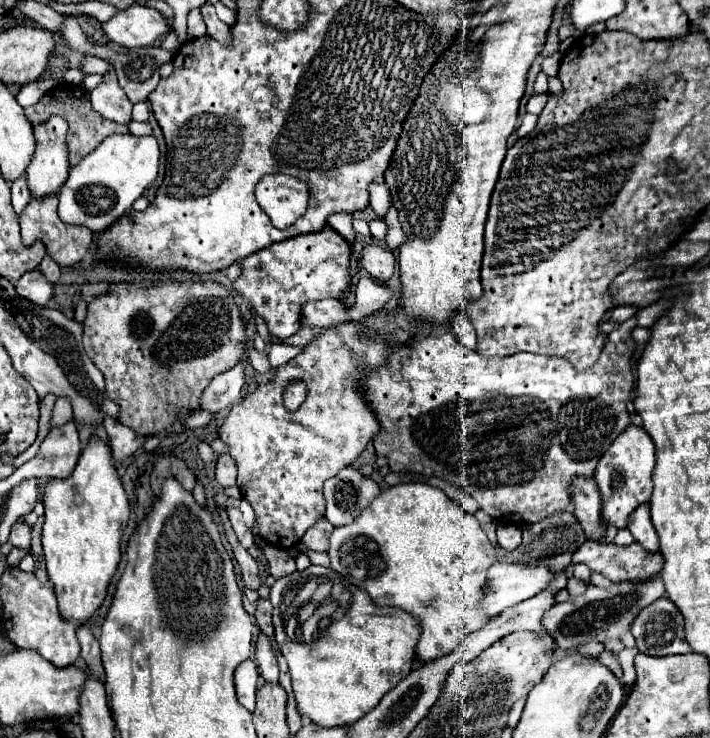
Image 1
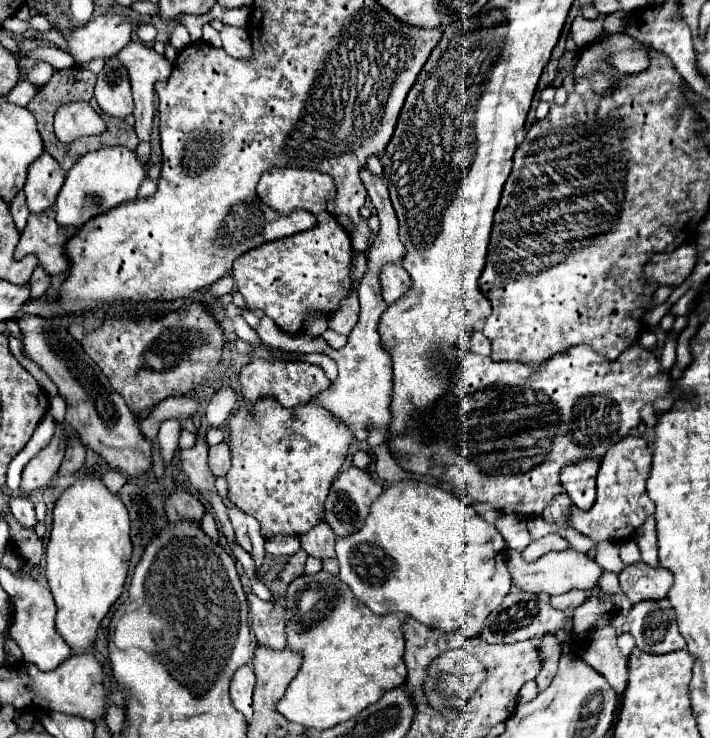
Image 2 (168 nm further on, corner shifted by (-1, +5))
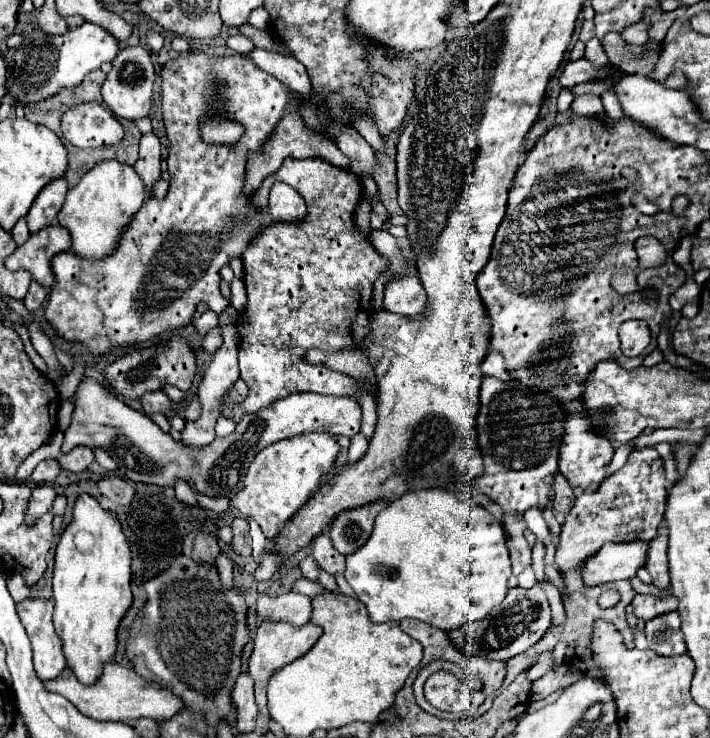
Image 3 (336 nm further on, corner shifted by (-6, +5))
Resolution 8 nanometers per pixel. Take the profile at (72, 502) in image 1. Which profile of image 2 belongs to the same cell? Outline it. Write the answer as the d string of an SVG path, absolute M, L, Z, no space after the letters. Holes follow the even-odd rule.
M97 473L77 479L53 507L45 575L57 603L57 631L73 651L93 645L101 619L123 593L131 559L129 529L131 519L125 503L105 487Z

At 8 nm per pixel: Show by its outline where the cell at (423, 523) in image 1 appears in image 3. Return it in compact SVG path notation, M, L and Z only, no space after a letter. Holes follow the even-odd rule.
M444 489L410 491L388 503L388 507L376 517L376 527L368 543L354 555L346 557L344 571L346 581L366 605L370 621L384 623L412 617L442 631L484 619L484 615L500 605L508 593L510 575L512 567L502 523L480 503L460 499Z

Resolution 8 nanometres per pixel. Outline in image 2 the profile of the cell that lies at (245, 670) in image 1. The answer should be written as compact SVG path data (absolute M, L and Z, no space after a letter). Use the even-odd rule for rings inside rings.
M243 665L235 671L231 679L231 699L235 709L239 709L247 721L251 721L253 707L251 707L251 695L255 687L255 673L251 665Z

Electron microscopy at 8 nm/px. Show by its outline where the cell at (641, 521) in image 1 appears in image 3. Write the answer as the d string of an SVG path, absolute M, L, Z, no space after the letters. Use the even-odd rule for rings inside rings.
M658 535L656 539L650 541L646 569L650 571L652 583L658 589L670 589L670 579L668 579L668 537L666 535Z

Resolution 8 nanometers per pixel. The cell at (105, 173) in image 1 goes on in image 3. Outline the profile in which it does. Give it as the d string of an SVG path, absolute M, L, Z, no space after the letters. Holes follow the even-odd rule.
M116 161L98 163L94 171L88 171L80 183L68 191L66 203L58 213L58 223L70 231L72 253L88 261L102 261L112 255L144 199L144 185L134 167Z

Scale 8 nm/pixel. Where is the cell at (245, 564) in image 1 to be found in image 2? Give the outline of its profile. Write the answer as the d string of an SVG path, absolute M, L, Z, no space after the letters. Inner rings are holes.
M197 437L195 447L181 451L181 465L183 465L183 471L185 471L187 479L191 481L191 485L203 495L205 501L211 503L215 517L221 523L223 535L229 541L235 541L235 533L233 533L233 527L231 527L231 521L227 515L227 507L215 489L215 475L211 473L209 463L207 463L207 443Z

